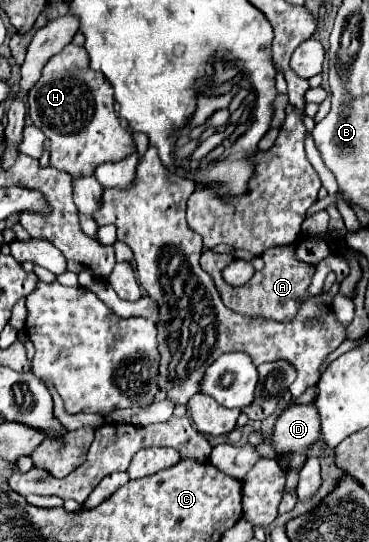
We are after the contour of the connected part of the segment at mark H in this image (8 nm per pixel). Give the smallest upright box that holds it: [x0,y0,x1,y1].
[29,45,135,177]

